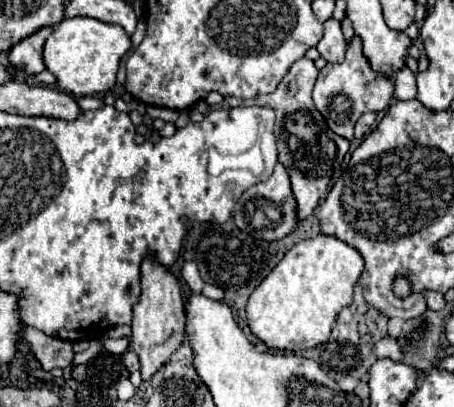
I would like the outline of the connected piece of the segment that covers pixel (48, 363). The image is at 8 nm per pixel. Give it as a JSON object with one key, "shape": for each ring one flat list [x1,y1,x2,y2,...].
{"shape":[[23,325,23,337,31,345,31,351,35,353,35,357,39,359,39,363,45,371,51,371,55,367,65,369,65,367,73,365,75,353,73,353,71,341,49,337,43,331,29,327,29,325]]}

